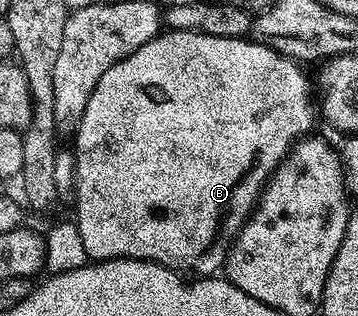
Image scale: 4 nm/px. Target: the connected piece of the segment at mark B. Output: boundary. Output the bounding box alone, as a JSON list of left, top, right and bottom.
[73,30,313,278]

